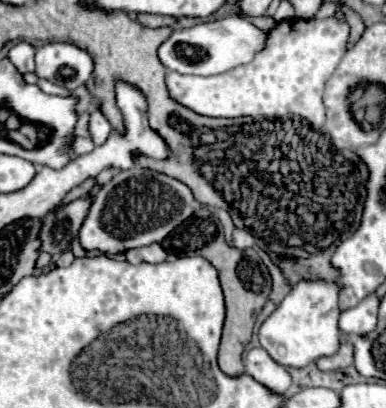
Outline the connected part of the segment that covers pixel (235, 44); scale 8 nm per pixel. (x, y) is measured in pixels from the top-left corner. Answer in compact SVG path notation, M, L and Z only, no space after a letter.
M226 17L220 21L208 21L194 25L190 29L174 31L160 47L158 59L164 67L184 75L216 75L230 71L238 65L250 63L254 53L262 49L266 41L266 33L256 29L250 21L242 17Z

